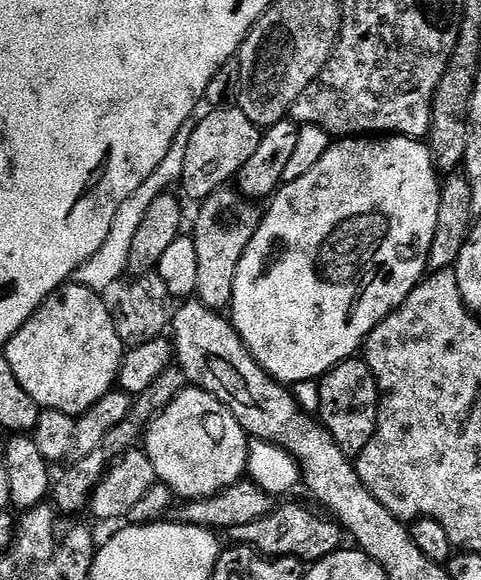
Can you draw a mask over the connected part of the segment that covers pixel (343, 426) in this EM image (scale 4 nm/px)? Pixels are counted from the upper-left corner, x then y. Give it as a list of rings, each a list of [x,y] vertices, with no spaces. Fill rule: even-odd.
[[[352,359],[323,374],[319,385],[318,420],[324,429],[348,455],[358,455],[373,439],[375,424],[379,418],[379,385],[375,381],[373,371],[367,366],[366,360]]]

